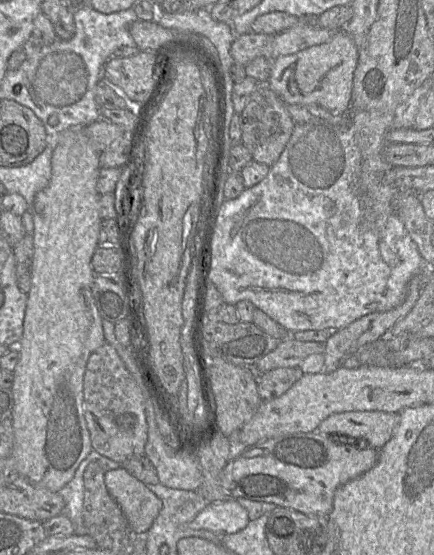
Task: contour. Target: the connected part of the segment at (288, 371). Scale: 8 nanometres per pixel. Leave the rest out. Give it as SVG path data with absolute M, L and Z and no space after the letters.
M299 367L275 368L257 376L257 389L261 400L272 400L288 391L303 375Z

